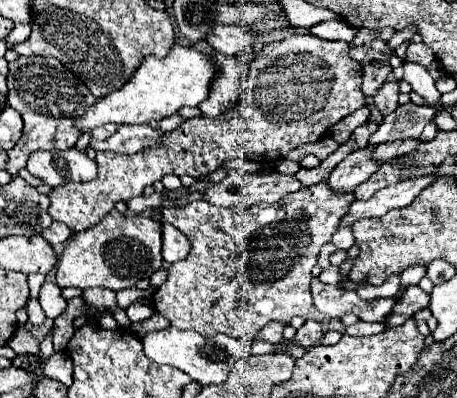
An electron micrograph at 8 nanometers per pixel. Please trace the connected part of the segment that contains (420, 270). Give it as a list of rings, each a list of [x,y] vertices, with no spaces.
[[[414,265],[414,267],[408,267],[402,275],[400,275],[400,289],[408,289],[410,285],[418,285],[418,281],[426,275],[426,267],[424,265]]]

